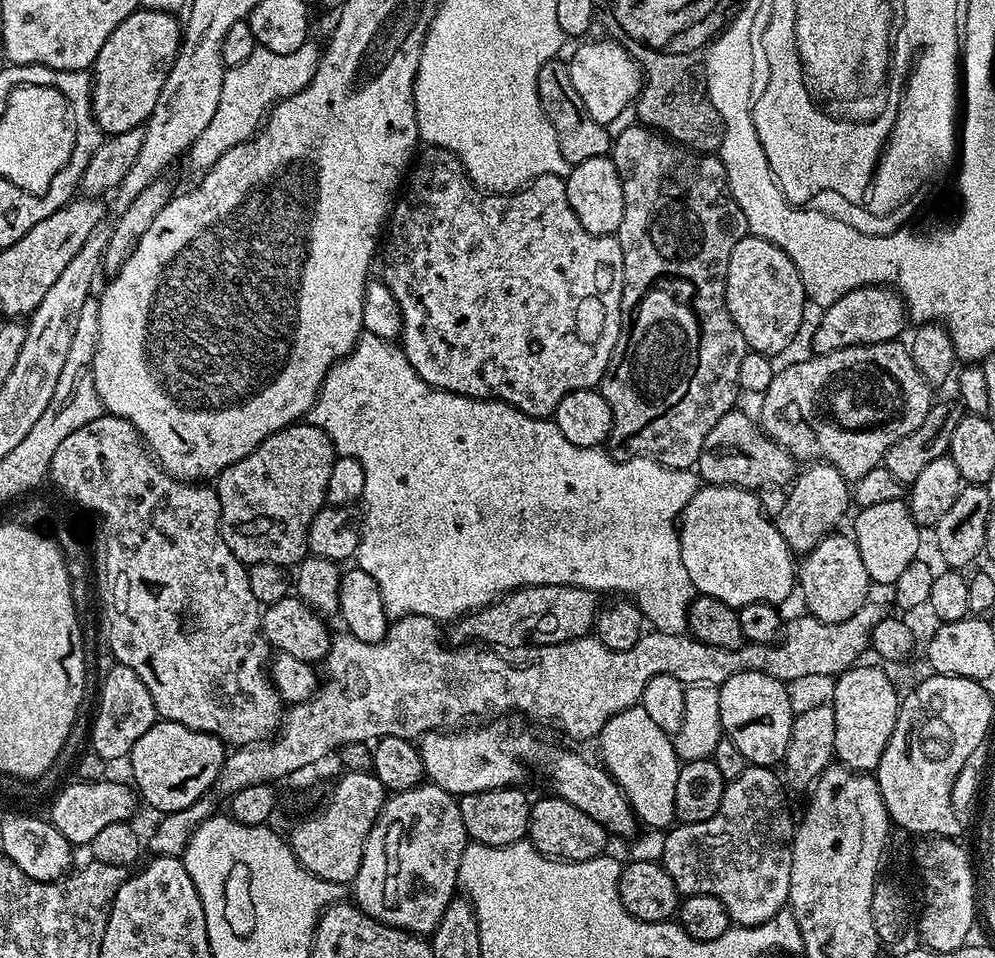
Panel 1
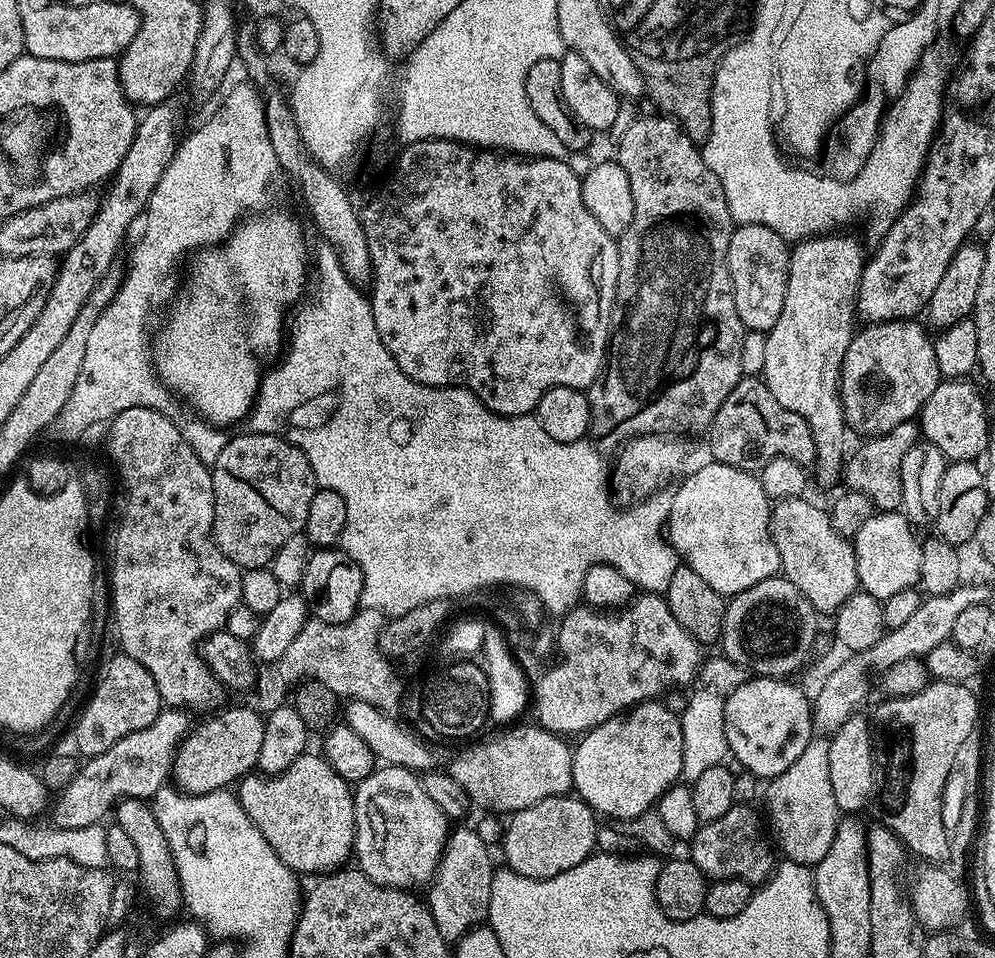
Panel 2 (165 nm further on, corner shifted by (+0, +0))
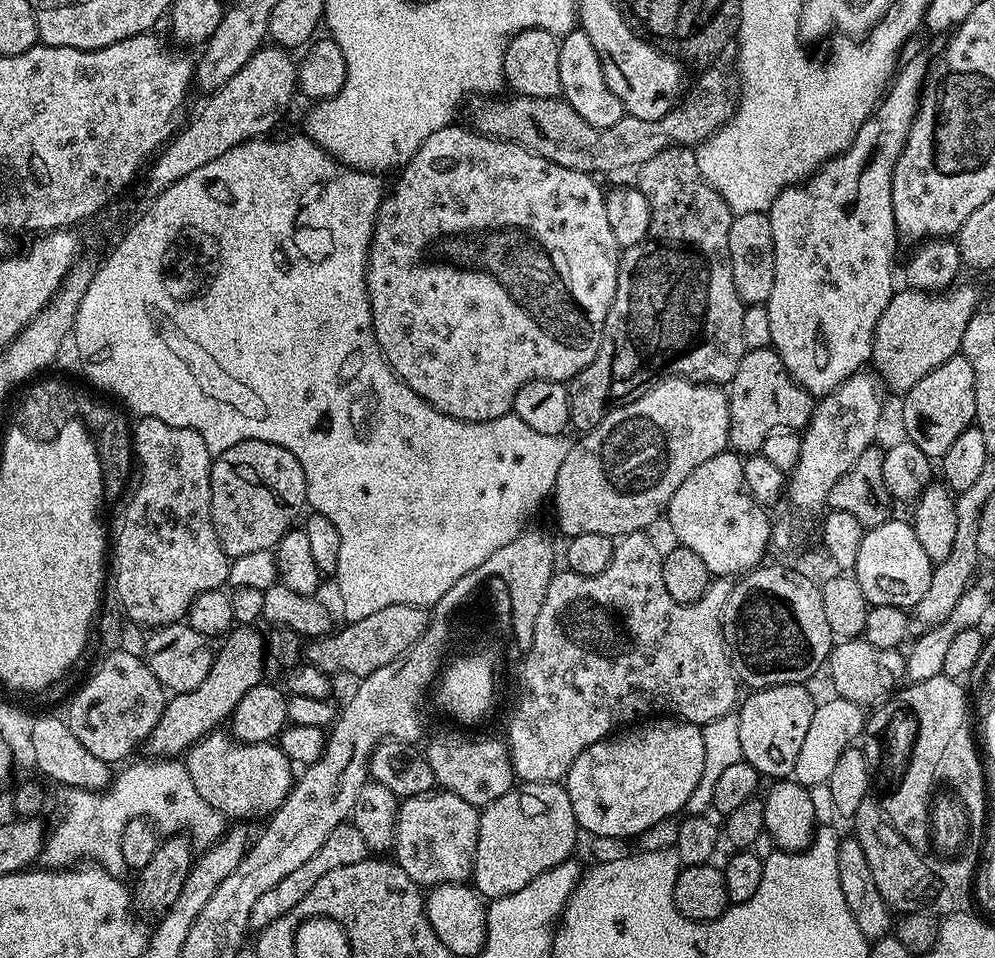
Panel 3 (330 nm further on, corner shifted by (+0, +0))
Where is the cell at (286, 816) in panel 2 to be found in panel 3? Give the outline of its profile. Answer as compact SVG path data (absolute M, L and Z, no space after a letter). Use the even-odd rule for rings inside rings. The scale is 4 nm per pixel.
M213 730L207 736L200 737L183 757L184 769L190 774L190 782L194 782L194 790L198 790L200 797L211 808L218 810L226 818L236 822L248 822L251 816L267 818L282 806L287 798L288 791L294 783L294 765L286 758L286 754L280 749L279 743L269 742L266 744L241 744L232 739L231 735L224 730Z

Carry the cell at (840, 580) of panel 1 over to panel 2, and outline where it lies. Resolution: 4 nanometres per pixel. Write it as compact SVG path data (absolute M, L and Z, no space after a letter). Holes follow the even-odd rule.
M790 498L789 500L778 500L772 504L772 517L770 518L770 534L774 546L778 546L778 558L780 559L780 572L787 576L798 590L814 605L817 613L835 614L860 588L858 578L858 562L856 561L856 550L853 541L847 536L838 534L834 530L831 515L824 512L816 504L811 504L808 498Z

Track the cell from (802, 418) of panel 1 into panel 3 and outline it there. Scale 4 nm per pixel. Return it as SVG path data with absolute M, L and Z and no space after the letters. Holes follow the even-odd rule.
M957 283L937 294L915 290L893 291L886 310L874 330L871 367L885 385L897 394L909 392L930 370L938 370L942 362L960 352L962 334L970 326L970 318L978 303L978 291L972 284Z

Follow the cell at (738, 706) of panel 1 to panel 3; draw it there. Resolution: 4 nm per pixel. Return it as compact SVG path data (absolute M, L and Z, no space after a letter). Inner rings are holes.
M779 684L773 688L757 688L748 694L752 696L745 700L743 697L738 708L738 739L742 742L743 759L761 777L780 778L794 772L798 750L802 750L806 730L818 705L806 689L804 684Z

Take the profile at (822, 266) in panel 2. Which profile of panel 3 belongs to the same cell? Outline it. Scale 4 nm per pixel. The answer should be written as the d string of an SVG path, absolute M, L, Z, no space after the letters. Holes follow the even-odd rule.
M912 56L899 65L882 102L858 130L854 142L842 155L828 160L803 184L782 190L768 209L774 230L774 290L766 305L770 314L771 347L782 358L786 370L813 398L829 396L843 380L850 379L872 359L874 330L882 310L897 287L896 219L892 205L894 166L906 146L910 126L918 114L920 93L928 78L930 60Z

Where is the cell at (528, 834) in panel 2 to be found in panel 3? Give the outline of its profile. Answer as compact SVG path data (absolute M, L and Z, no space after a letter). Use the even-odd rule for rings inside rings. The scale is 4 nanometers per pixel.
M563 783L513 786L480 812L471 883L481 897L489 901L522 890L522 886L534 882L538 874L569 859L576 848L576 836L574 806L570 806L568 790Z

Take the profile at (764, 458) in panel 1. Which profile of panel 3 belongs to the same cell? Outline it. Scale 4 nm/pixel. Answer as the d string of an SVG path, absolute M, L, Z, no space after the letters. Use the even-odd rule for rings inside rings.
M750 348L727 389L730 410L728 443L737 453L759 453L762 442L776 428L803 430L812 417L814 398L786 370L775 348Z

